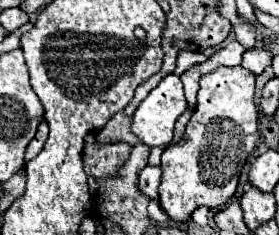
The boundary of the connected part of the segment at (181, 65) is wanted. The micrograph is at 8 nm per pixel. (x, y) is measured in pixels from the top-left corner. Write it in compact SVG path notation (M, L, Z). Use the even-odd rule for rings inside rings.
M181 52L181 54L177 56L175 74L181 76L185 70L189 70L189 68L193 68L193 66L197 66L197 64L203 64L203 62L207 62L207 60L209 60L209 56L203 54L203 52L197 52L197 54L193 54L193 52Z

